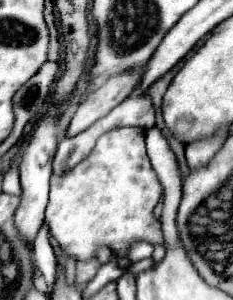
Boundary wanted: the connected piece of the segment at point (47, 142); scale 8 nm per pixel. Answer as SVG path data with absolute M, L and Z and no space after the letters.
M44 118L44 122L38 124L32 142L28 144L22 162L20 162L20 182L22 182L22 202L20 208L16 212L16 226L18 232L26 238L28 246L34 248L34 238L36 232L40 230L42 222L44 222L44 210L48 204L48 186L50 186L50 176L52 176L52 158L56 154L56 128L58 124L54 122L54 118Z

